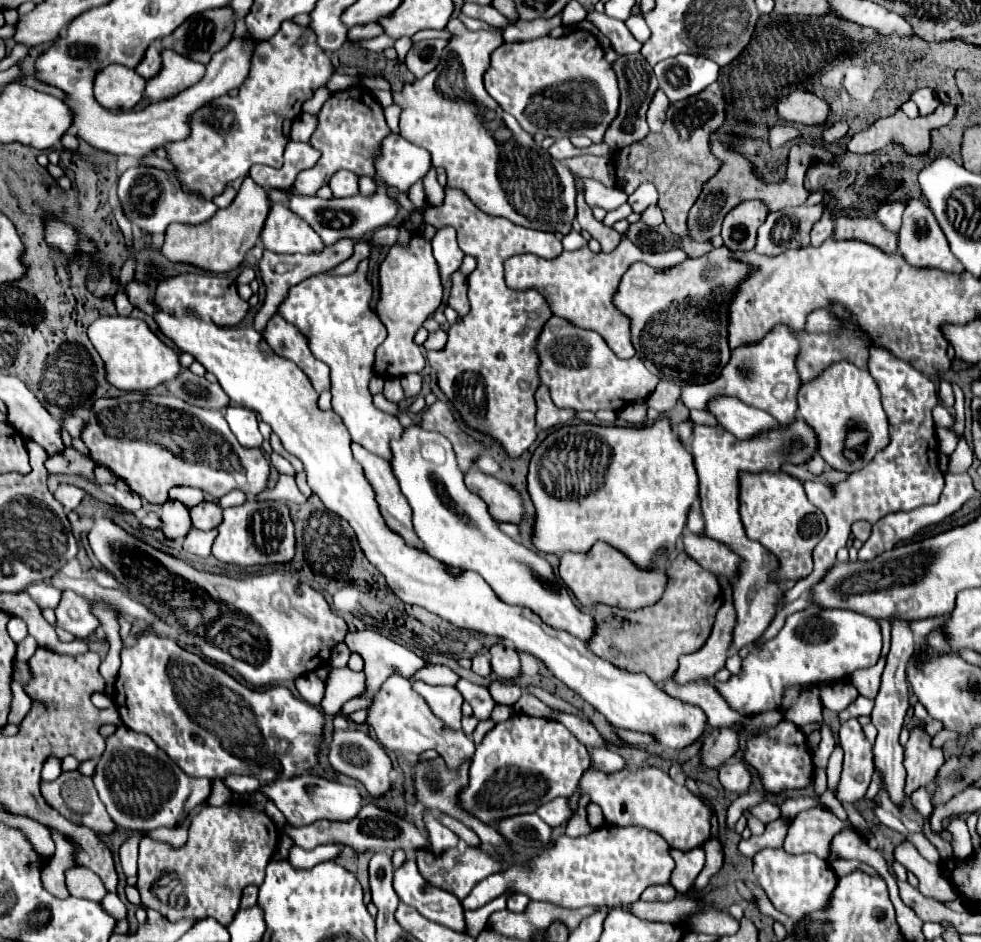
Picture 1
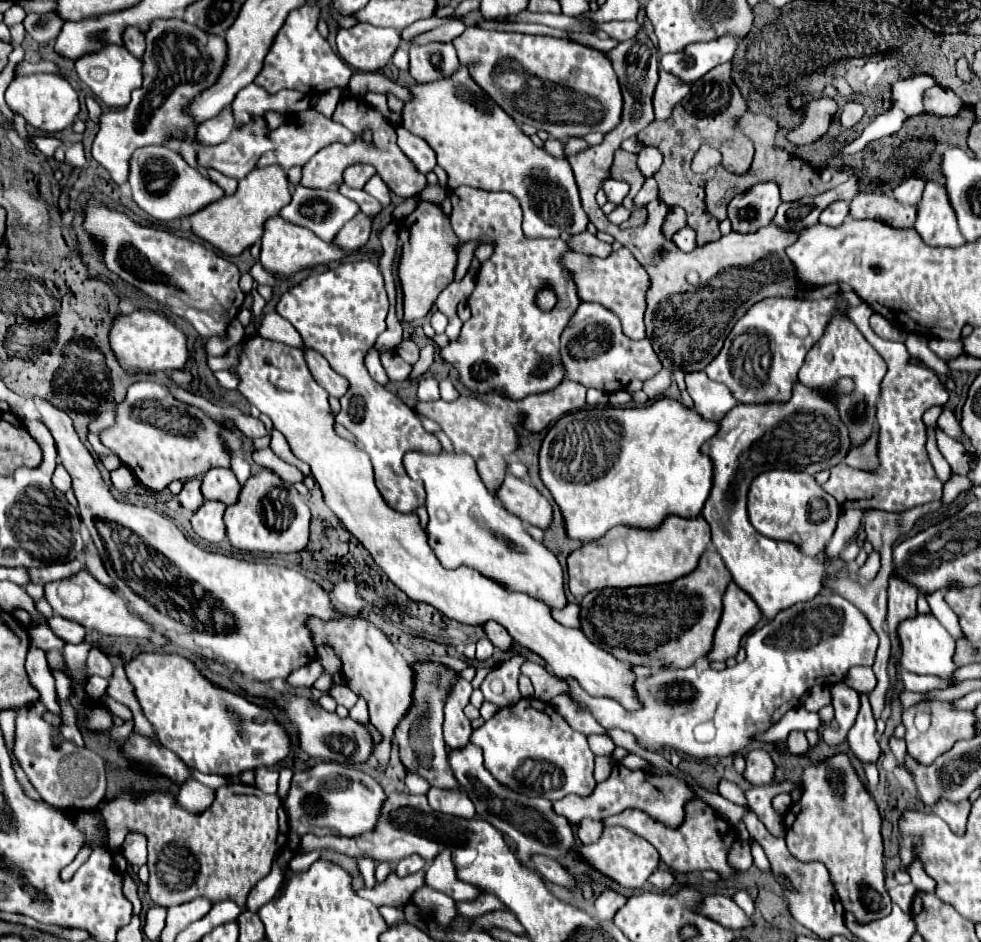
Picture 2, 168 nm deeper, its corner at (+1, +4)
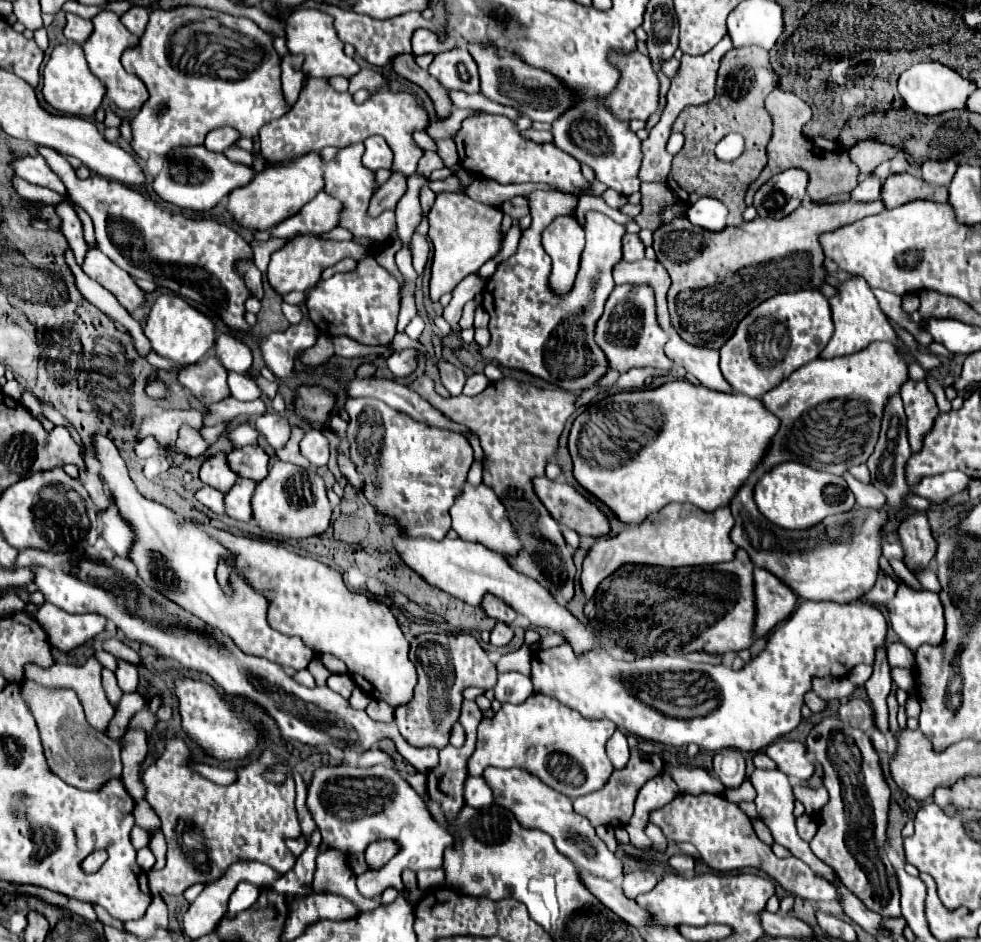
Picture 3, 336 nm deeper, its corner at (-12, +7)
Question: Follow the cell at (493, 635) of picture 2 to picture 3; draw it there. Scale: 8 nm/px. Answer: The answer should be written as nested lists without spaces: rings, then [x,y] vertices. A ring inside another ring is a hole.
[[[493,594],[483,596],[481,608],[487,612],[487,616],[491,616],[495,620],[501,620],[501,622],[507,622],[507,624],[511,624],[515,620],[515,616],[517,616],[517,612],[507,602],[503,602],[501,598],[497,598]]]

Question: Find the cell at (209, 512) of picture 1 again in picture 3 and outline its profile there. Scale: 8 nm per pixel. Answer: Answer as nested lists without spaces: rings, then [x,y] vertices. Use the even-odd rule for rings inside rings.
[[[257,444],[233,448],[227,458],[231,460],[231,468],[241,478],[255,478],[259,482],[259,480],[263,480],[267,476],[269,454]]]

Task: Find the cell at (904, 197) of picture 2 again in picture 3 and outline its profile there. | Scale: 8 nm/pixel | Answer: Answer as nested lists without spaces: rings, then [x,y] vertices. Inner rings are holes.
[[[925,160],[921,164],[921,172],[923,172],[921,176],[925,182],[949,186],[957,168],[959,164],[955,160]]]

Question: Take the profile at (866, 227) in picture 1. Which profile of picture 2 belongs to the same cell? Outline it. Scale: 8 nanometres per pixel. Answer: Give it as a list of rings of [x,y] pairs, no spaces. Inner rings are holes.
[[[860,193],[850,201],[850,217],[874,219],[894,229],[912,229],[916,207],[898,205],[898,201],[880,193]]]

